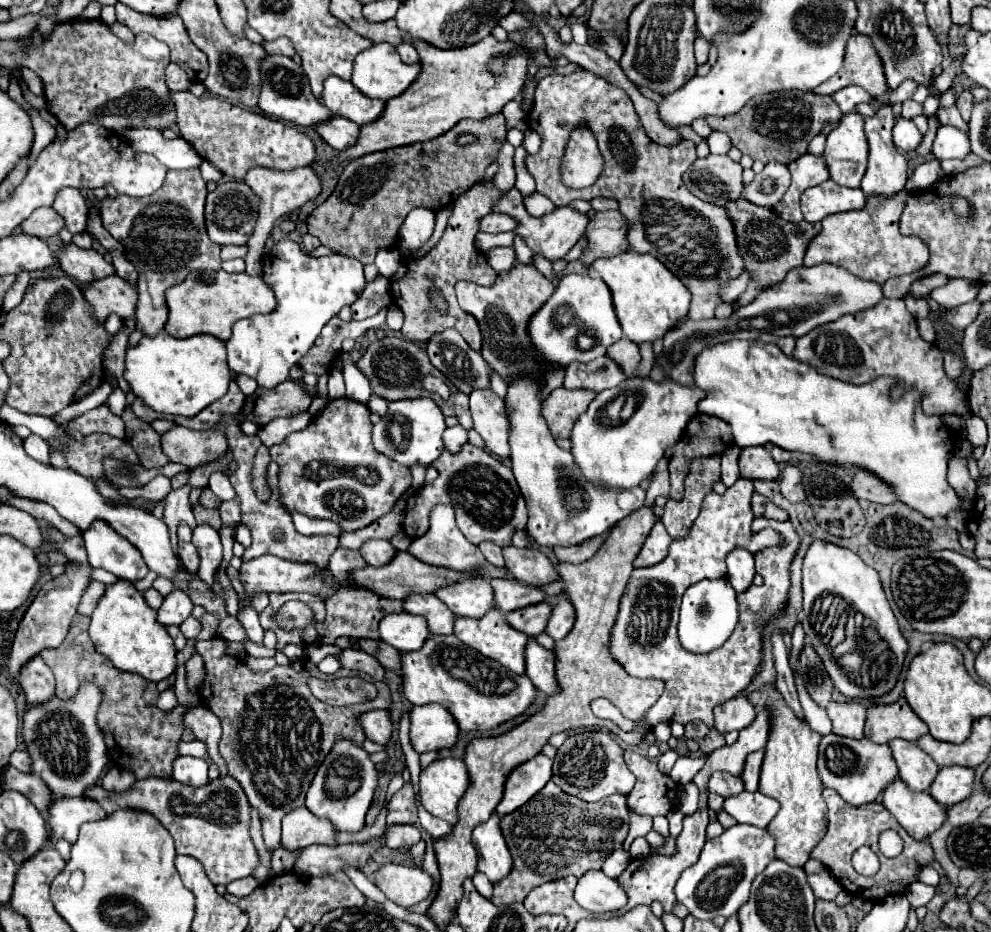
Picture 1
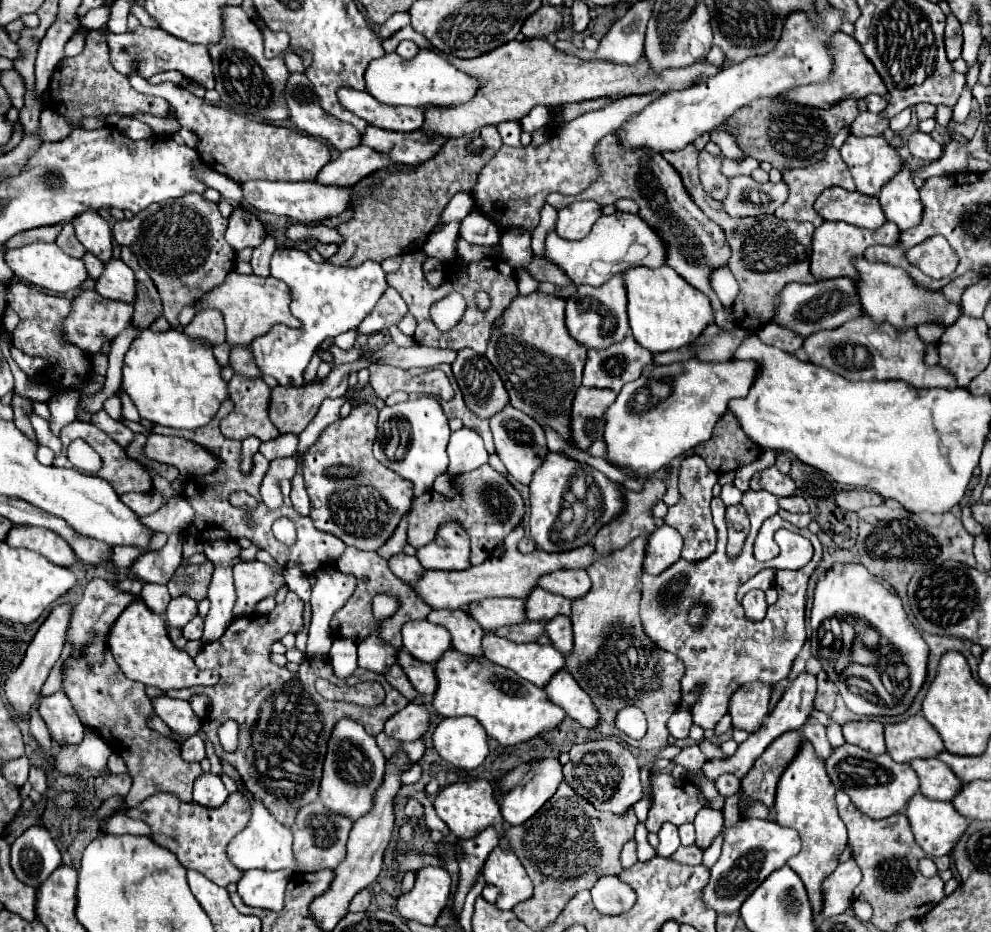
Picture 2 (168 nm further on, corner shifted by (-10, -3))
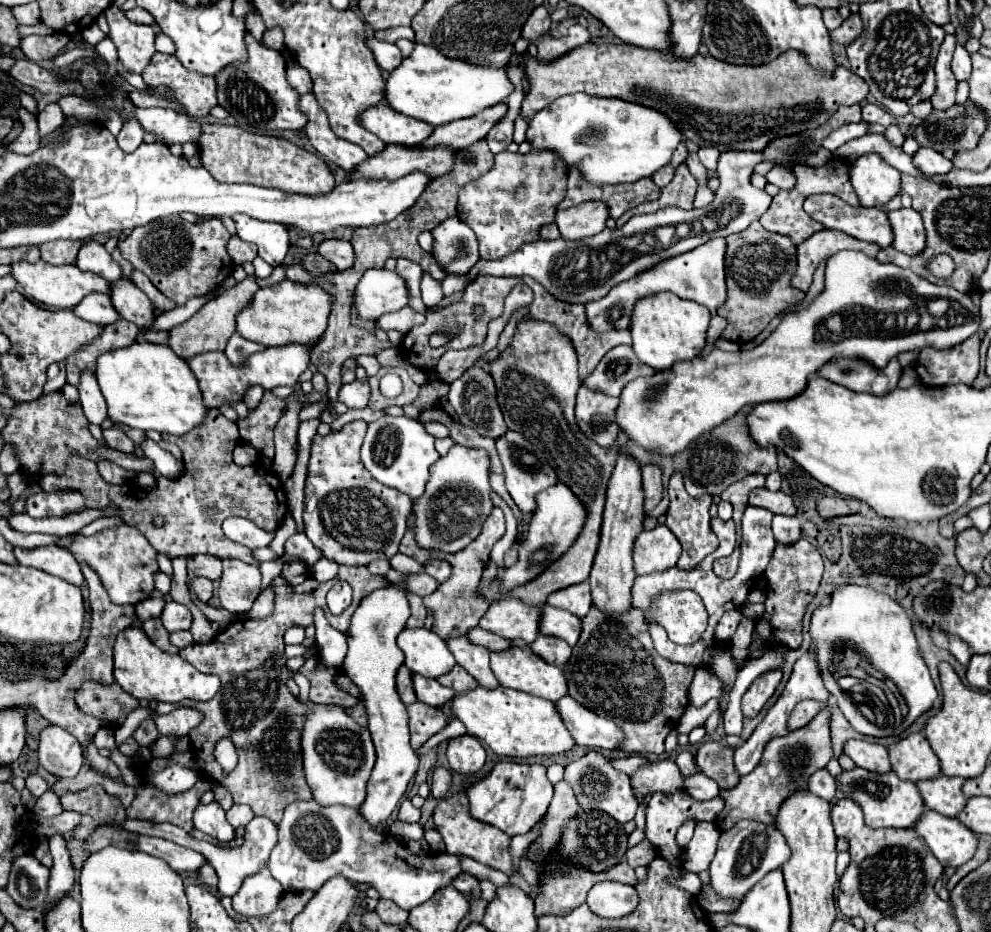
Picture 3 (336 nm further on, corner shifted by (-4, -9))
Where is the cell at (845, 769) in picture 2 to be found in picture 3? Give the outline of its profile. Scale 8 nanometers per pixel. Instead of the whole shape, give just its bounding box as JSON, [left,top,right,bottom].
[836,766,926,830]

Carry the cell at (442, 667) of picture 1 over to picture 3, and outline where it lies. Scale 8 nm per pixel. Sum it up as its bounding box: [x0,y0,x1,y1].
[450,684,574,758]

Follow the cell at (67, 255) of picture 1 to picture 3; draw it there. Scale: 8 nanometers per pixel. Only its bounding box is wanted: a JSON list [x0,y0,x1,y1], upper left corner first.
[110,278,154,328]

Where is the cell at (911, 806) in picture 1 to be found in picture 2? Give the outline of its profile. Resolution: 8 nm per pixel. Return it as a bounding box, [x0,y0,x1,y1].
[906,794,968,856]

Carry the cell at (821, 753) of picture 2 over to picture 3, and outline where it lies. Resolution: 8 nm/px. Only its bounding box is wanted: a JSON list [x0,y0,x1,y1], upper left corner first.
[808,768,836,802]

